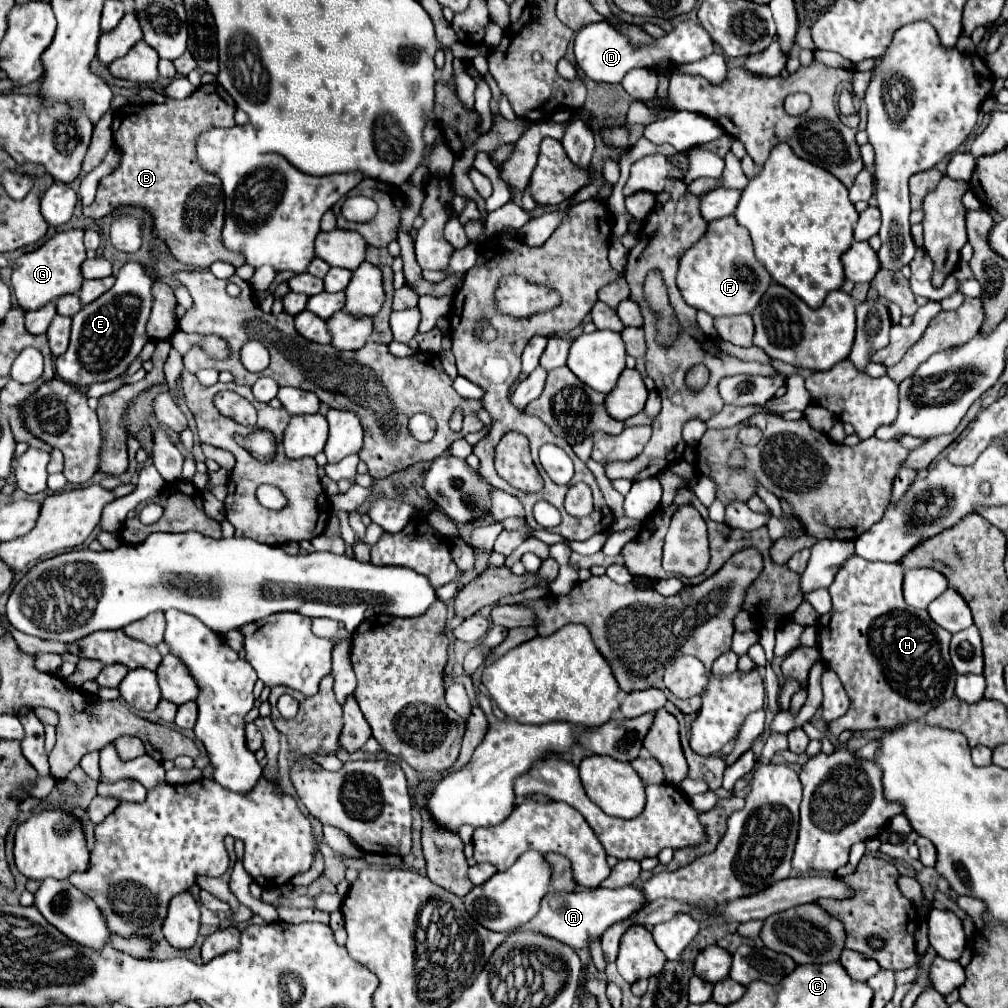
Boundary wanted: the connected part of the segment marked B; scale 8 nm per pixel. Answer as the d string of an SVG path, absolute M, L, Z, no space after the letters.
M205 84L205 86L199 86L199 90L195 90L185 100L169 98L163 104L149 104L149 106L127 104L123 108L117 108L113 112L113 138L123 154L121 166L99 182L95 202L91 206L83 208L83 214L89 218L103 218L117 206L125 206L125 204L143 206L153 214L155 236L157 238L161 236L161 240L169 246L171 254L177 260L181 260L183 264L189 264L195 268L209 268L213 262L223 260L223 262L233 264L235 268L243 266L245 256L241 252L227 250L221 240L221 230L225 224L225 196L223 196L221 180L201 168L201 164L197 160L197 152L195 152L197 138L205 130L235 126L233 98L225 90L223 92L221 90L223 88L219 84Z

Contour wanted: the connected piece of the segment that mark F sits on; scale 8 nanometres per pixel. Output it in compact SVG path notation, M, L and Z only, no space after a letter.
M735 216L709 222L705 236L695 242L679 260L677 288L685 302L697 310L705 310L713 318L751 314L771 284L765 266L755 258L749 230L739 226Z

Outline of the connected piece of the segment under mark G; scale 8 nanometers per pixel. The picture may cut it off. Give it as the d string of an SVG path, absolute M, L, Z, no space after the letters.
M67 230L55 234L47 240L41 248L23 254L11 274L11 284L19 306L23 310L39 310L47 302L57 300L63 294L75 294L81 290L83 276L81 264L85 260L85 246L83 246L83 230Z

